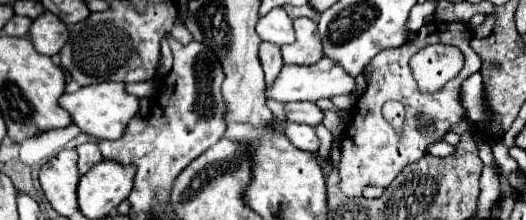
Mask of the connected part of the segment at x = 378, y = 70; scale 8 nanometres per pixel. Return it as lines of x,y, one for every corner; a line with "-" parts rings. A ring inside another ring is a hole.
430,20
426,22
418,32
416,38
406,42
404,46
382,50
372,58
372,62
366,66
368,72
372,72
372,80
362,94
362,98
356,102
354,122
350,122
342,134
342,160
340,160
340,188
346,196
362,196
366,186
378,186
388,188
392,180
408,166
418,162
426,152
428,146
444,140
446,132
452,130
452,126
466,120
466,110
460,102
460,86
462,82
480,70
480,56
470,48
470,28
464,22
442,22
442,20
-
428,44
452,44
460,48
466,62
458,78
450,80
442,92
436,94
420,94
416,80
412,76
410,58
-
388,100
398,100
406,108
406,120
404,120
404,132
398,136
394,128
386,122
382,116
382,104

